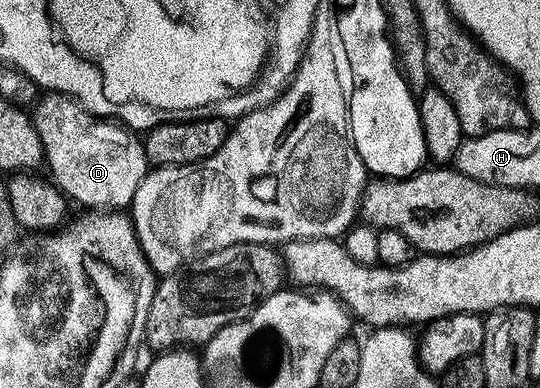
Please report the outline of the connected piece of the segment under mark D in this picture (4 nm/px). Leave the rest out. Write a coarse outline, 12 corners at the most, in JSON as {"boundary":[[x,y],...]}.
{"boundary":[[47,92],[33,109],[50,181],[91,212],[130,207],[140,135]]}

